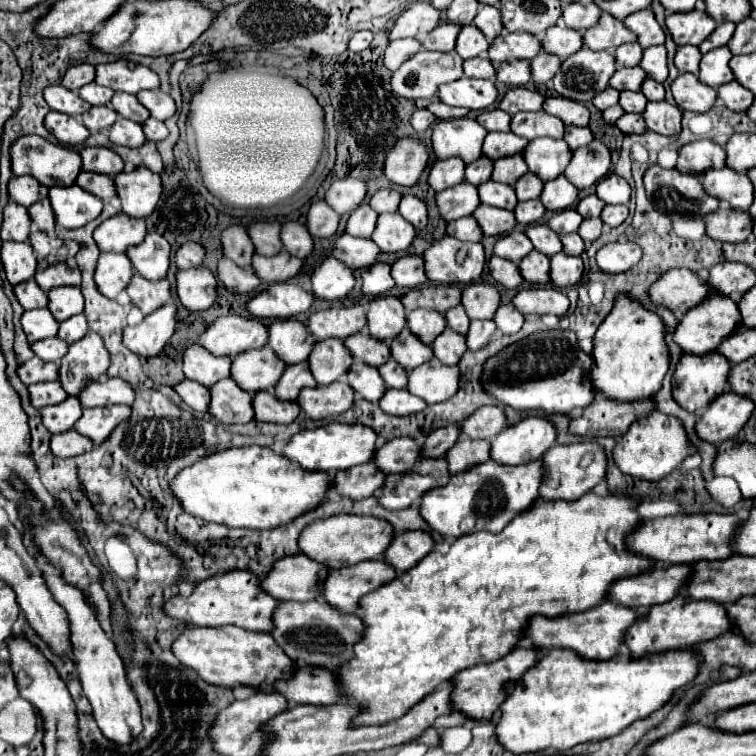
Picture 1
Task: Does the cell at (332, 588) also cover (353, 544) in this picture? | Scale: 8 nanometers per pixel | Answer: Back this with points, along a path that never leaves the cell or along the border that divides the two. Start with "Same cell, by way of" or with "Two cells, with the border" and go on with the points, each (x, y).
Two cells, with the border (328, 570), (342, 566), (355, 566), (359, 565), (359, 563), (367, 562), (368, 560), (383, 559)

